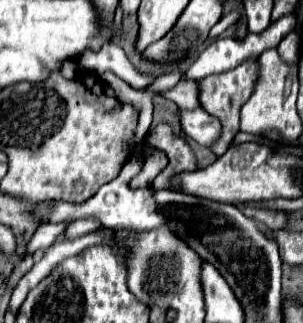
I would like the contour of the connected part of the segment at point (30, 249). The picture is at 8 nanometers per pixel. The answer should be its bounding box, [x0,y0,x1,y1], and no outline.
[26,219,72,256]

